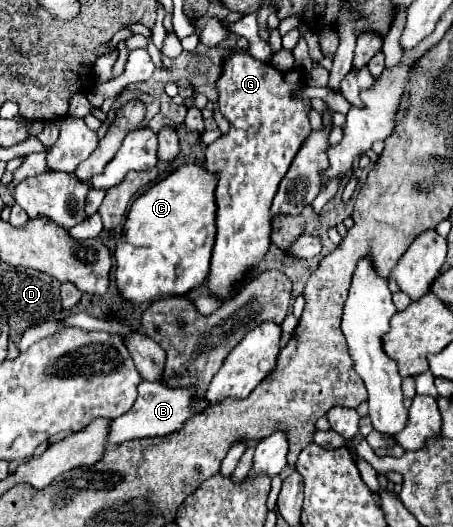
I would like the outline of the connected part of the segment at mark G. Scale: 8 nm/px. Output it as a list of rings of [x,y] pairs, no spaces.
[[[236,52],[230,54],[224,62],[224,72],[220,80],[216,82],[218,86],[218,108],[220,112],[228,118],[230,130],[228,134],[220,136],[216,142],[212,142],[206,148],[206,162],[204,166],[218,176],[218,186],[216,186],[216,244],[212,250],[212,260],[210,260],[210,274],[208,274],[208,290],[216,300],[228,300],[234,290],[246,280],[250,270],[258,266],[258,262],[264,258],[270,246],[270,204],[272,198],[278,190],[280,180],[284,178],[288,166],[292,164],[300,144],[304,138],[310,134],[310,120],[308,120],[308,110],[310,102],[308,100],[294,100],[290,96],[292,90],[302,90],[306,88],[306,76],[298,70],[288,70],[280,72],[268,62],[260,62],[252,58],[248,52]]]

